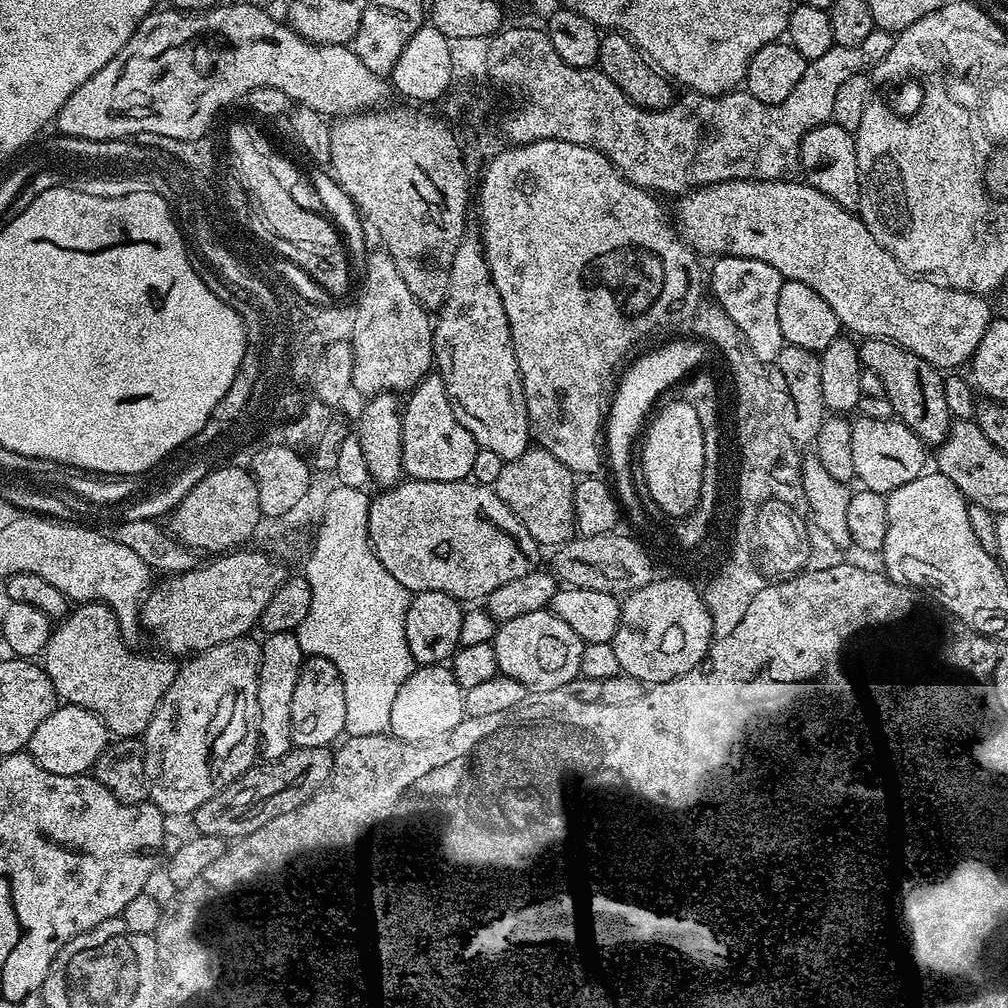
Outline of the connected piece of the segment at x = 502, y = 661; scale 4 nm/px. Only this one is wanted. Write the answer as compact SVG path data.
M550 610L535 612L534 614L522 614L522 618L503 621L496 629L494 643L500 672L522 682L529 690L535 690L540 694L564 690L571 685L568 683L572 679L577 679L580 676L580 663L582 662L585 643L566 622L562 622L562 618L558 618Z

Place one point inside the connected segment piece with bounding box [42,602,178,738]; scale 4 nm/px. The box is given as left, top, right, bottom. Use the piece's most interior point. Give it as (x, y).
(90, 665)

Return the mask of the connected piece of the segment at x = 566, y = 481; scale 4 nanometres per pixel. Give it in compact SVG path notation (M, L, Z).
M539 446L529 447L516 460L505 463L494 486L496 496L520 519L520 524L540 544L566 544L577 531L576 485L573 472L554 454Z

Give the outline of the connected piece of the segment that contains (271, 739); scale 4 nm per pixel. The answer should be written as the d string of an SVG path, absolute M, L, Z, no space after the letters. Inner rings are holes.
M273 632L267 637L268 641L263 641L260 649L260 674L258 677L258 706L260 707L260 738L262 741L262 756L265 761L279 762L283 761L284 755L291 752L294 745L292 742L292 722L290 718L290 708L294 702L294 688L298 686L298 680L300 678L300 671L304 668L304 662L306 654L302 650L302 646L298 642L295 632Z

